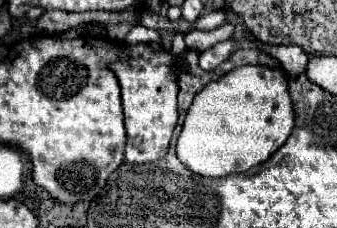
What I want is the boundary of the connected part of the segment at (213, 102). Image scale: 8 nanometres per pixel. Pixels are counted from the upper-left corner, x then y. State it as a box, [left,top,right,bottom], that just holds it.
[177,66,295,178]

